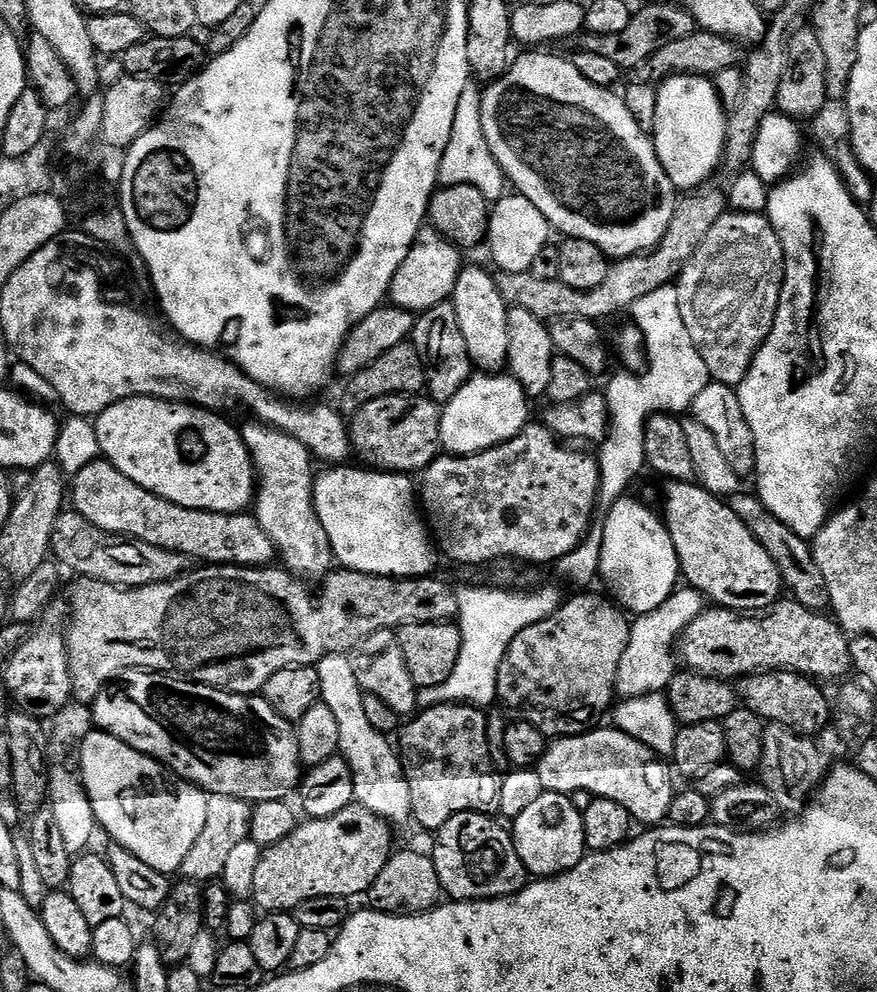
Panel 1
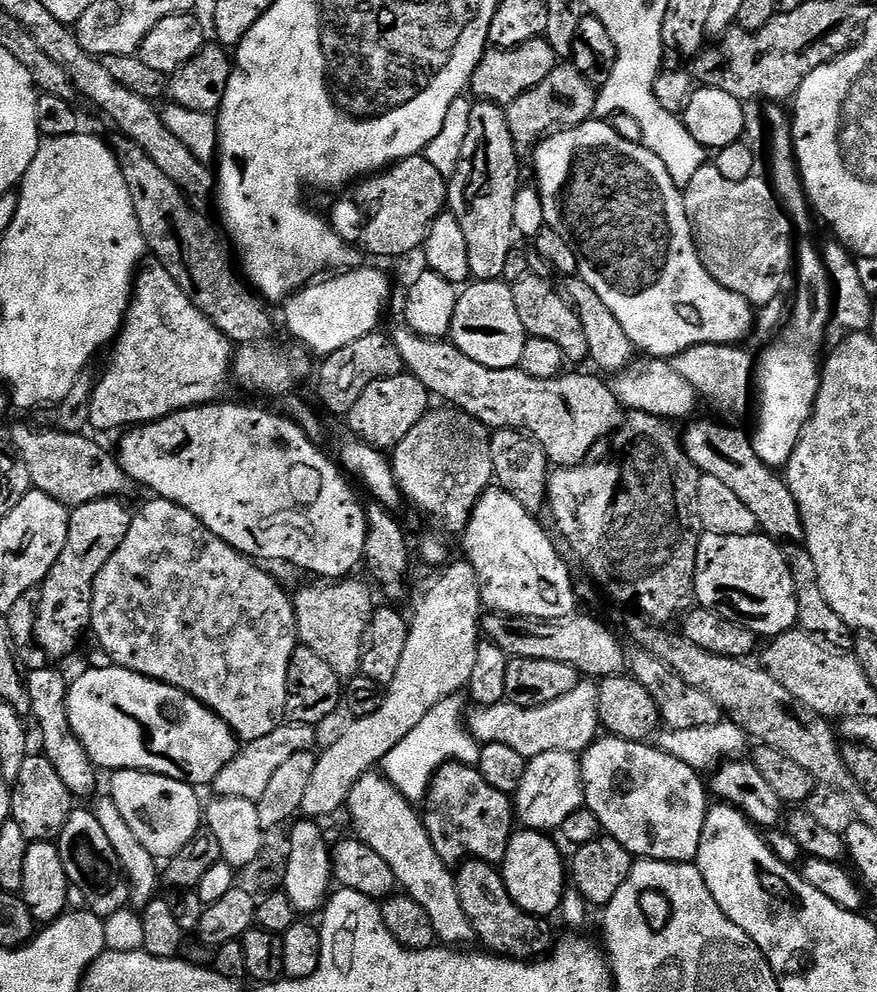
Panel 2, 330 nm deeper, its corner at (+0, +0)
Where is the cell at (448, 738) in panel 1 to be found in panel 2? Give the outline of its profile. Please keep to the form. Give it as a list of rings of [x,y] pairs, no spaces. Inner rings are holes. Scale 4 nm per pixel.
[[[449,762],[432,777],[422,804],[422,819],[438,858],[446,866],[459,866],[469,858],[500,866],[514,831],[514,804],[505,793],[487,784],[475,767]]]

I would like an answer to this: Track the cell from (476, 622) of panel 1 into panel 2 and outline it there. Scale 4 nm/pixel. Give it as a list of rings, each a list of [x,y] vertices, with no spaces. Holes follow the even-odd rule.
[[[459,695],[448,696],[426,714],[422,720],[398,744],[386,754],[382,765],[383,775],[389,784],[409,802],[420,802],[428,795],[432,777],[440,767],[449,762],[476,762],[480,758],[481,745],[472,739],[466,727],[466,711]]]

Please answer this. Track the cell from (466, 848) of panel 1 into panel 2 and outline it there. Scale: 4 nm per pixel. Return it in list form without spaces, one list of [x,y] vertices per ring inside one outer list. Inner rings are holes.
[[[468,859],[455,873],[456,889],[462,910],[476,931],[476,940],[484,943],[489,953],[510,960],[535,961],[551,953],[552,932],[539,916],[531,916],[513,902],[504,885],[504,877],[495,867],[483,861]]]

